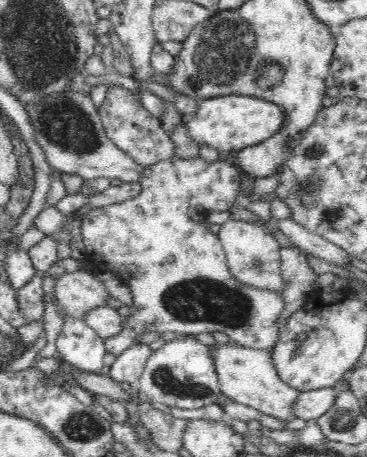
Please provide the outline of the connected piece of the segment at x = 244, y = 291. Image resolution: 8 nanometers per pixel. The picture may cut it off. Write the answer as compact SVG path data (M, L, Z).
M175 156L169 160L165 159L165 161L153 164L150 167L150 172L146 171L143 177L141 177L140 185L141 193L137 197L121 203L114 203L113 205L106 206L105 209L91 209L83 215L81 224L81 237L83 239L83 245L85 245L85 249L83 249L85 260L83 261L89 263L89 265L96 265L99 269L103 269L103 271L111 271L124 285L127 285L131 289L131 295L133 295L133 305L130 307L130 313L132 314L122 317L120 330L114 336L104 338L107 353L113 353L115 356L121 355L125 349L129 349L132 345L137 344L137 337L141 337L143 333L149 333L149 331L157 331L157 333L173 331L177 335L221 331L230 340L237 342L237 344L243 347L271 351L279 341L279 333L281 333L280 329L278 329L278 321L284 310L284 301L281 298L282 293L269 291L268 289L257 289L249 285L243 285L240 281L237 281L230 273L221 241L218 239L217 234L213 234L209 230L209 225L204 221L205 213L198 210L201 203L211 203L211 205L217 203L219 207L232 207L235 204L235 198L242 191L240 169L237 165L229 158L220 158L216 162L207 162L200 156L194 159L182 159Z

